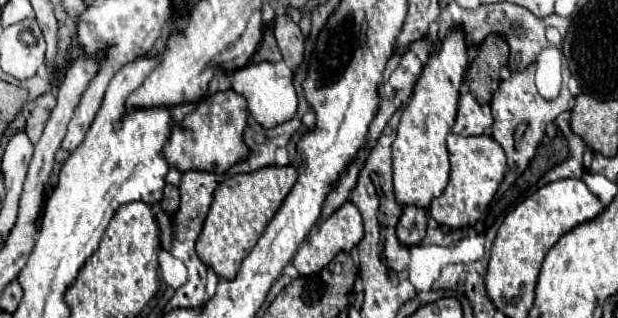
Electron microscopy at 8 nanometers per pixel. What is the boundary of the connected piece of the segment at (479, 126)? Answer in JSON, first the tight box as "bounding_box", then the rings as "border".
{"bounding_box":[453,93,493,135],"border":[[[463,93],[459,99],[459,111],[457,111],[457,121],[453,125],[453,133],[489,135],[491,127],[493,127],[493,115],[483,113],[471,93]]]}

